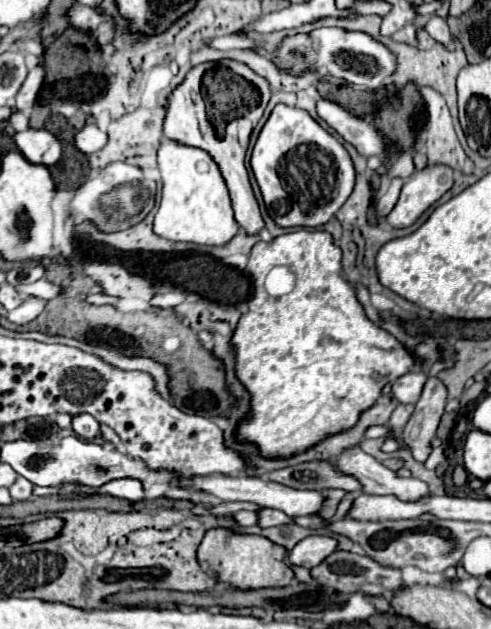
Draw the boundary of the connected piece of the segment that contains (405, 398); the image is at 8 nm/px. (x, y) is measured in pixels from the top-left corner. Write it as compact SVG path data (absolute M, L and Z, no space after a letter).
M417 371L419 377L413 379L397 379L397 385L393 385L393 396L401 403L415 403L423 391L423 385L427 381L423 371Z

